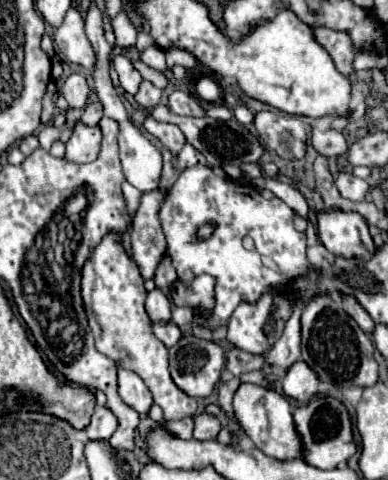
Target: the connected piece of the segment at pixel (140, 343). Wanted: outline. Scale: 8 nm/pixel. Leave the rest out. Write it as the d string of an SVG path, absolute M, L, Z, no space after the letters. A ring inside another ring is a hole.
M118 234L104 236L84 264L82 298L96 338L96 348L144 380L154 396L154 402L164 410L164 420L182 420L186 416L194 416L198 404L194 398L188 398L188 394L184 394L170 378L168 348L154 336L150 318L144 310L144 280L140 278L136 264L128 258Z

